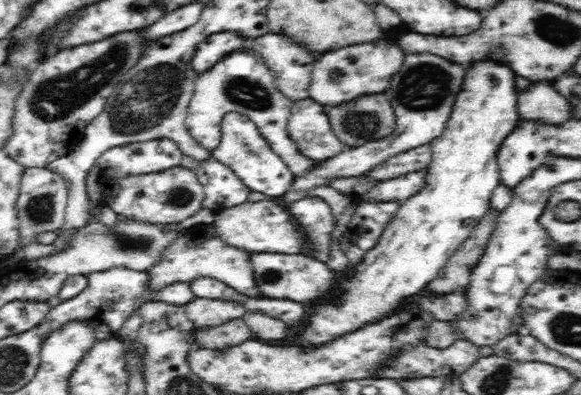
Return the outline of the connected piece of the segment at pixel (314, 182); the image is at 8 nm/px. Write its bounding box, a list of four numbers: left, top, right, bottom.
[278,53,465,205]

